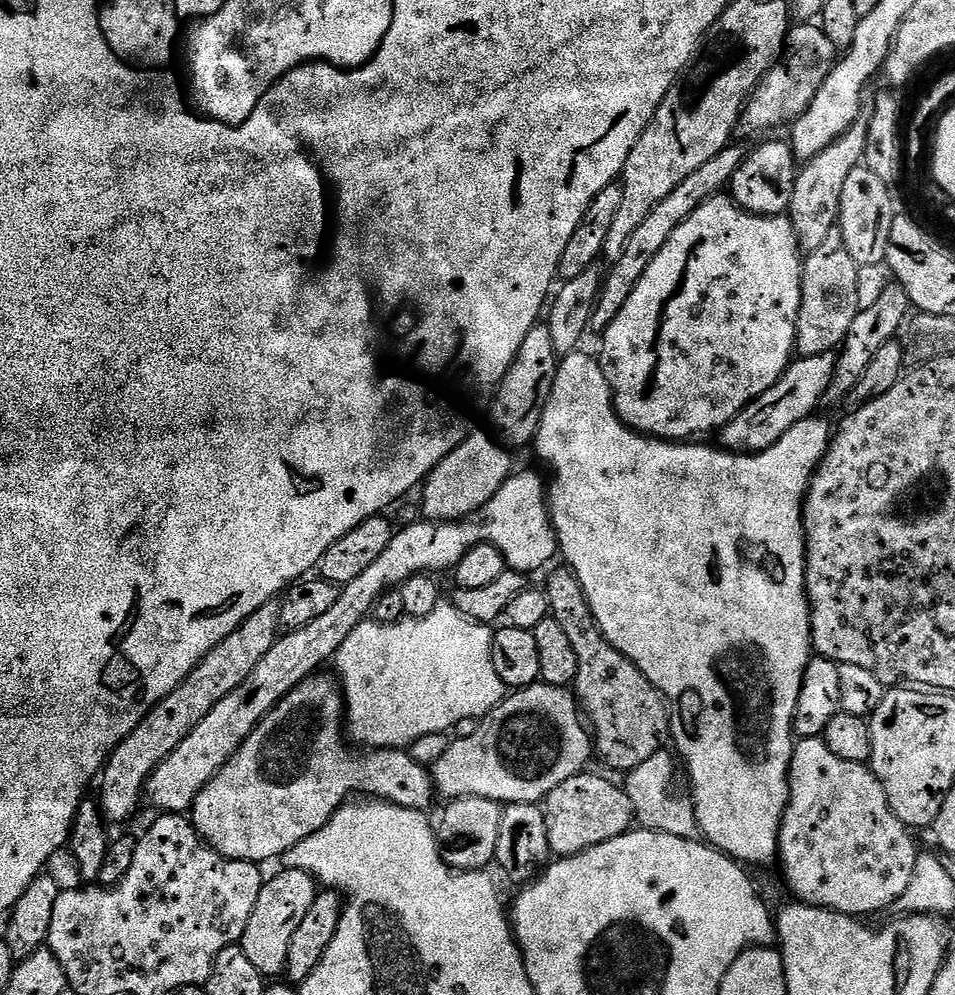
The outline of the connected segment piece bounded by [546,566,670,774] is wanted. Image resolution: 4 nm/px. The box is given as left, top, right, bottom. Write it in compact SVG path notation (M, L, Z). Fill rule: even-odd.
M553 567L547 573L548 611L561 624L578 653L574 695L590 725L595 755L601 756L621 774L633 772L646 762L646 758L665 747L670 732L669 709L662 693L648 681L646 674L642 674L630 658L614 650L614 646L604 640L576 573L567 567L559 567Z

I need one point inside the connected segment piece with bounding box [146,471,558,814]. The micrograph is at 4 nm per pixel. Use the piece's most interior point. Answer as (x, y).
(516, 522)

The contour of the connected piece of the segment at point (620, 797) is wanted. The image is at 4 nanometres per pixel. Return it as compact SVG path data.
M592 770L566 778L562 786L554 786L542 802L546 818L546 838L550 838L553 857L577 856L602 842L624 836L633 827L636 815L630 798L619 783L595 776Z

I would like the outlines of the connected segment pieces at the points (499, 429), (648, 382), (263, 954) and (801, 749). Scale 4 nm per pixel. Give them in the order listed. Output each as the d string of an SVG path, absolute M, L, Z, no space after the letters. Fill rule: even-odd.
M538 322L532 327L530 334L526 334L522 346L518 346L518 354L510 370L506 370L506 374L500 379L500 384L490 401L490 409L492 408L490 432L499 443L515 450L524 448L527 444L529 447L535 441L548 395L554 386L557 363L558 353L552 332L548 329L547 323Z
M721 194L711 196L702 202L696 210L676 230L658 250L654 262L646 266L642 278L634 286L634 294L626 301L626 306L618 310L618 318L610 322L610 326L603 332L604 345L598 351L598 359L602 370L606 374L606 382L612 391L612 407L620 416L621 422L642 432L646 436L654 436L662 440L684 442L689 438L700 438L703 432L719 433L737 414L750 403L758 399L778 378L782 376L794 359L796 346L796 327L798 314L802 302L802 274L804 265L800 243L792 221L787 215L782 216L755 216L753 212L745 212L737 206L731 195Z
M285 867L284 872L280 872L276 877L265 879L262 886L262 894L258 894L258 903L254 906L254 914L250 914L250 922L246 922L246 934L240 939L239 947L243 948L246 958L254 965L254 970L258 970L265 978L276 978L285 971L288 958L288 947L290 938L294 938L294 930L306 918L310 906L314 906L314 898L318 894L318 881L311 872L304 872L301 868Z
M819 736L814 738L800 738L795 741L792 749L792 761L788 771L788 805L784 817L780 819L780 846L778 849L778 865L784 871L783 883L793 892L795 899L801 904L809 904L815 908L829 908L832 912L841 912L847 916L868 918L871 912L880 912L883 908L895 905L906 894L906 886L910 886L910 878L914 874L918 849L912 841L913 833L890 810L890 802L886 798L886 790L882 790L882 782L872 773L868 764L846 762L846 758L838 758L830 746Z

